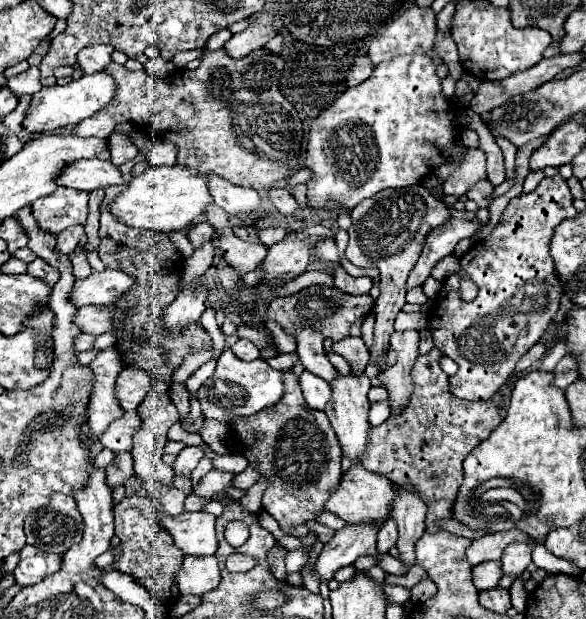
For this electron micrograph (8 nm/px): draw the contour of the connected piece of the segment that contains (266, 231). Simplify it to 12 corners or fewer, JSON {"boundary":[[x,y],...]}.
{"boundary":[[281,228],[259,230],[259,240],[273,246],[283,240],[287,230]]}

